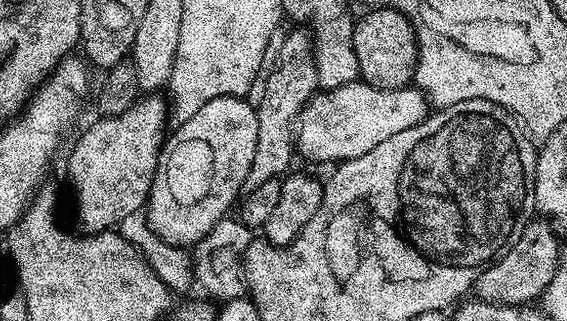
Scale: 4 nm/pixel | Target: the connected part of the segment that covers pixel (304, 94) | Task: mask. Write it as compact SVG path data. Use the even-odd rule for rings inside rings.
M292 28L284 36L284 43L277 52L272 69L264 79L265 91L256 106L258 116L258 148L254 148L254 164L244 181L244 190L258 188L266 180L280 178L289 173L288 165L294 158L294 127L304 106L317 93L320 81L316 71L316 61L312 55L312 36L307 29Z

